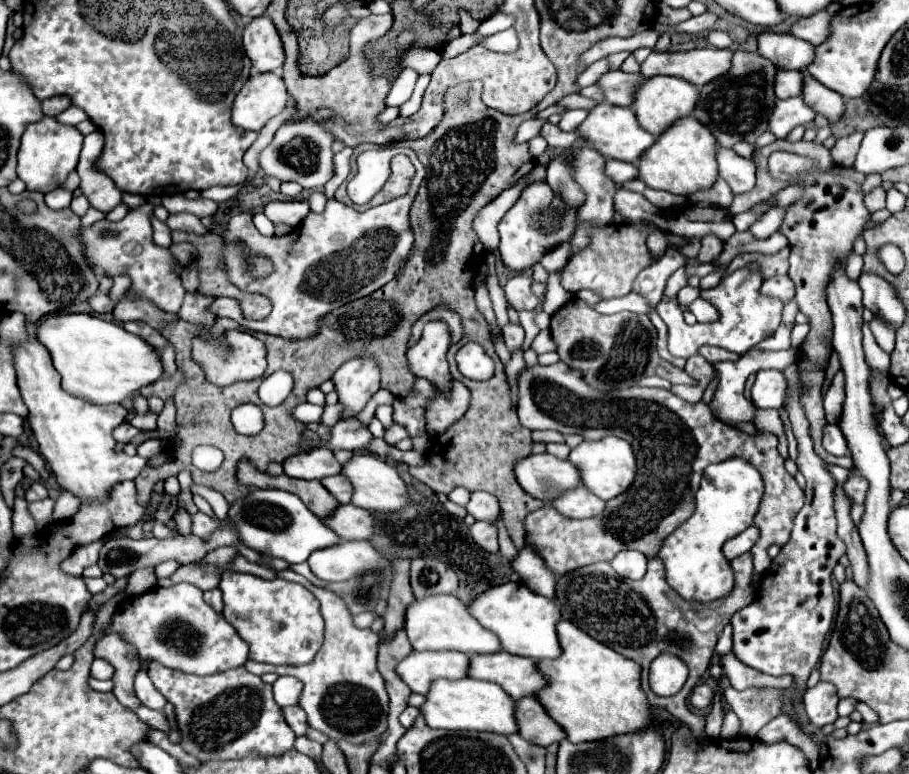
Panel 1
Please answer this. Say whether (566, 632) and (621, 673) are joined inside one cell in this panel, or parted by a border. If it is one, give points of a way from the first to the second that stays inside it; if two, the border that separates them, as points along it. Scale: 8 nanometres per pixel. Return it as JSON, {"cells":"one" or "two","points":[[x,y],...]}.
{"cells":"one","points":[[593,655]]}

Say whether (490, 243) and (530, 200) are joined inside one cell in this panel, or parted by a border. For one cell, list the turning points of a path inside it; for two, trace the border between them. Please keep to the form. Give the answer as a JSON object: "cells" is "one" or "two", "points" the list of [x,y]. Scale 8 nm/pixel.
{"cells":"two","points":[[497,253],[500,244],[499,224],[503,216],[507,214],[513,207],[513,204],[520,198],[524,187]]}

